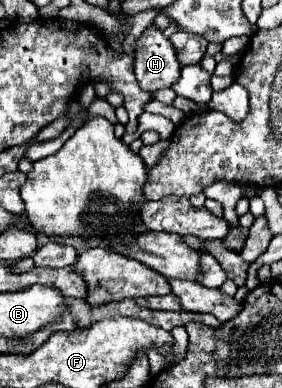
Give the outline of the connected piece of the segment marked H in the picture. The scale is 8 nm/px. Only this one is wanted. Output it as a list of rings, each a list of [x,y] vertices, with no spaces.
[[[148,27],[138,37],[134,53],[134,75],[138,85],[148,93],[172,87],[178,81],[180,65],[176,61],[176,51],[160,29]]]

